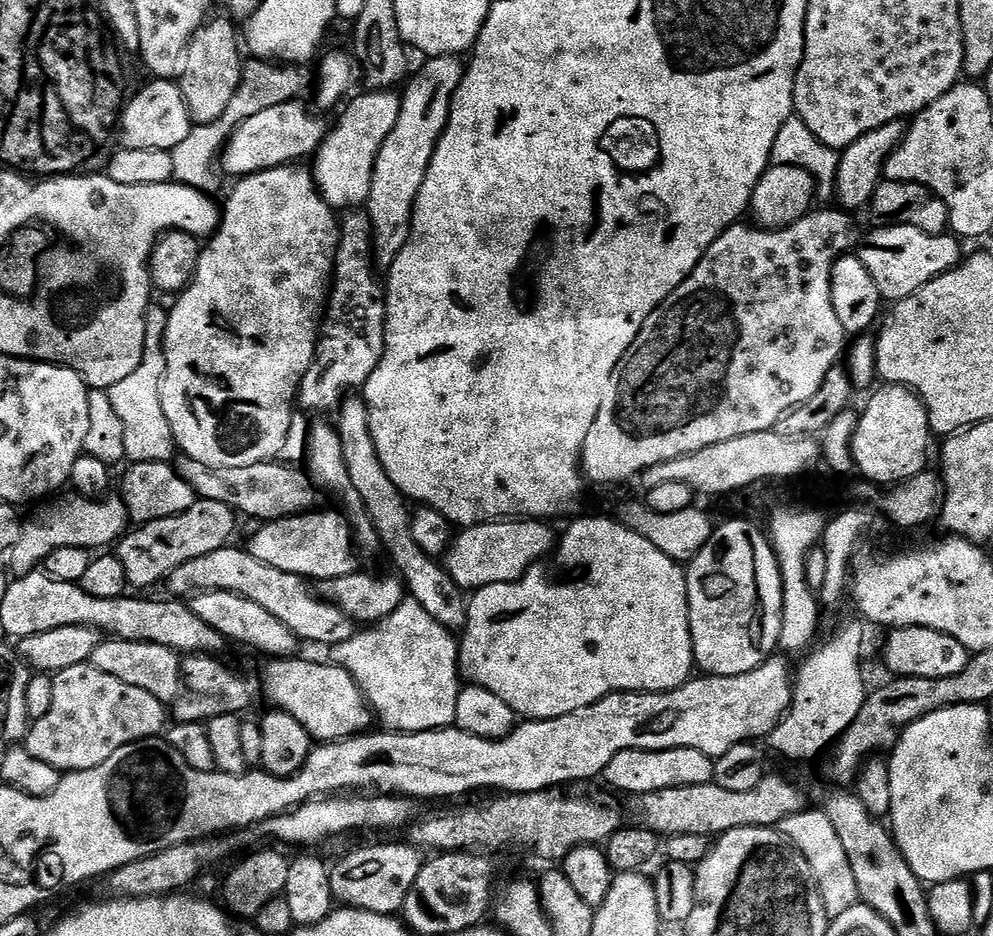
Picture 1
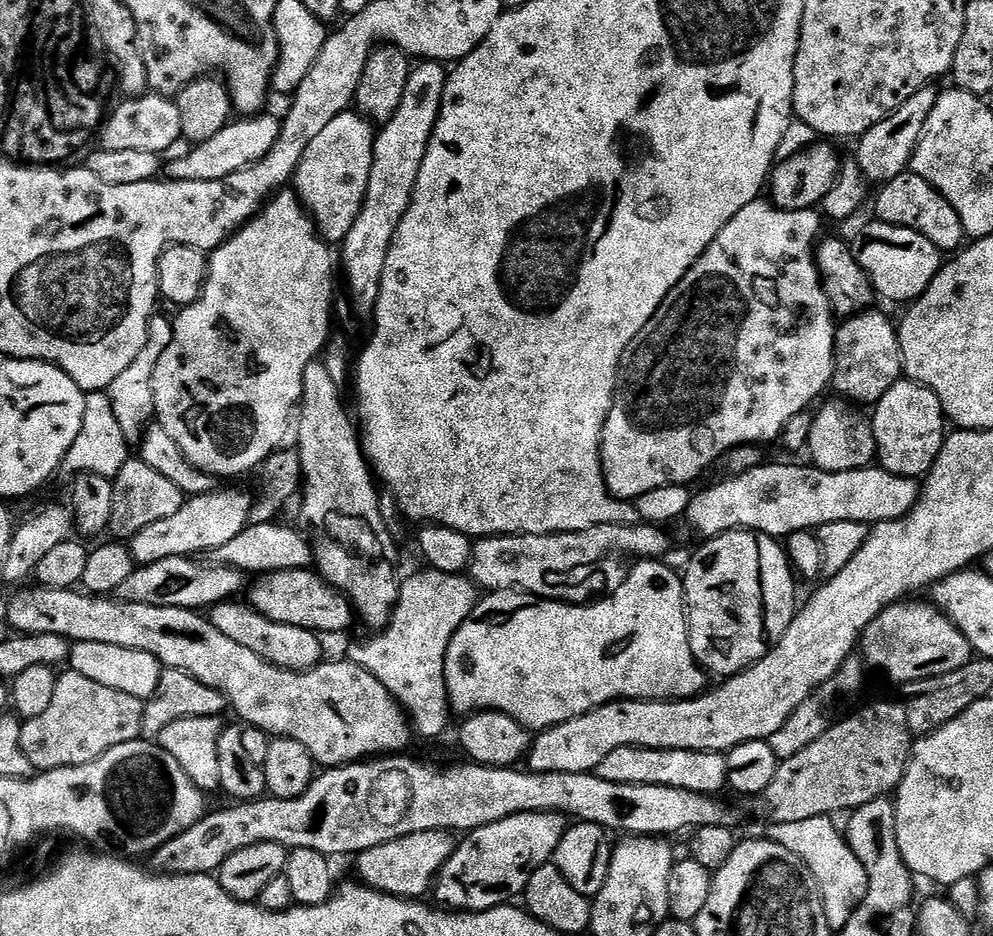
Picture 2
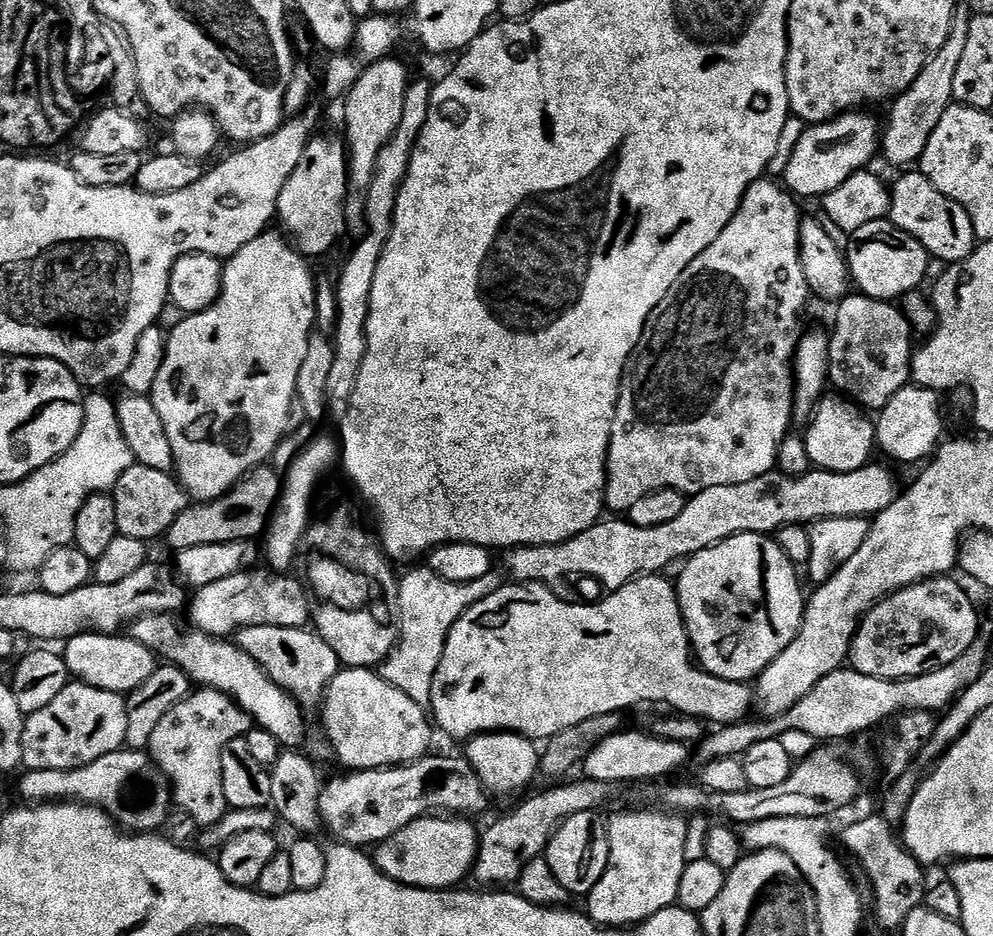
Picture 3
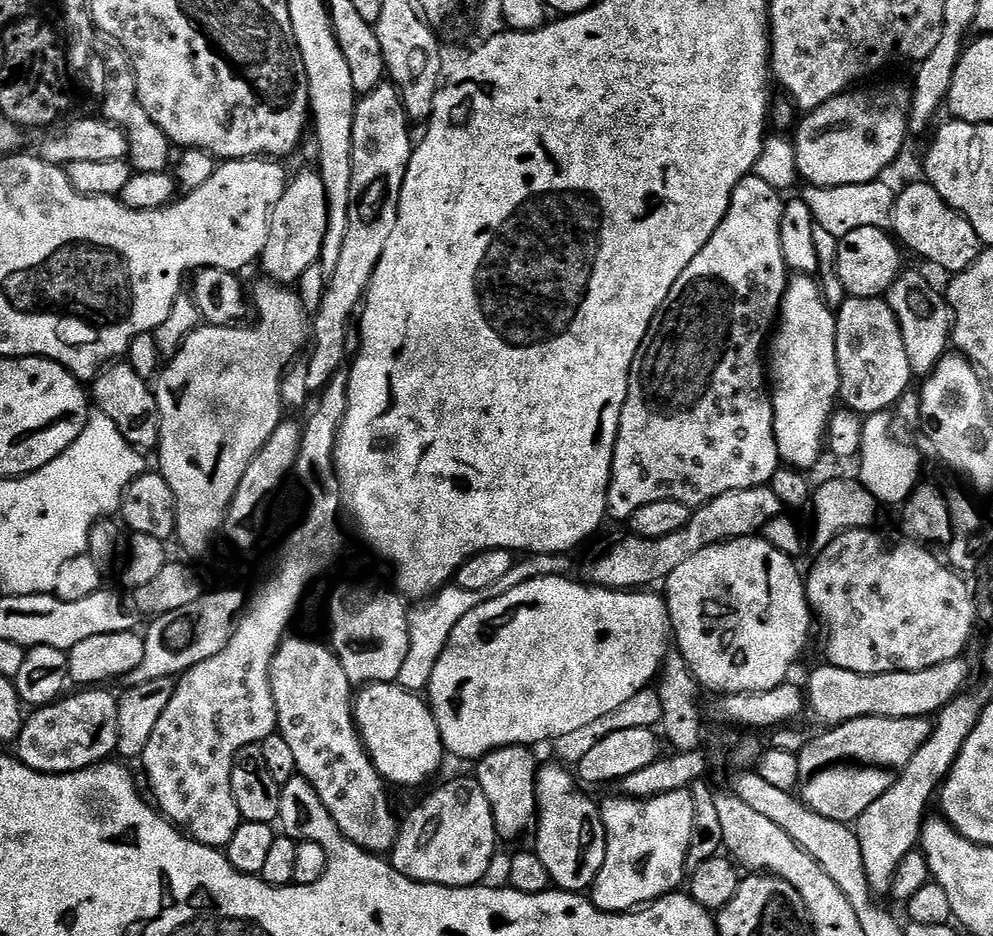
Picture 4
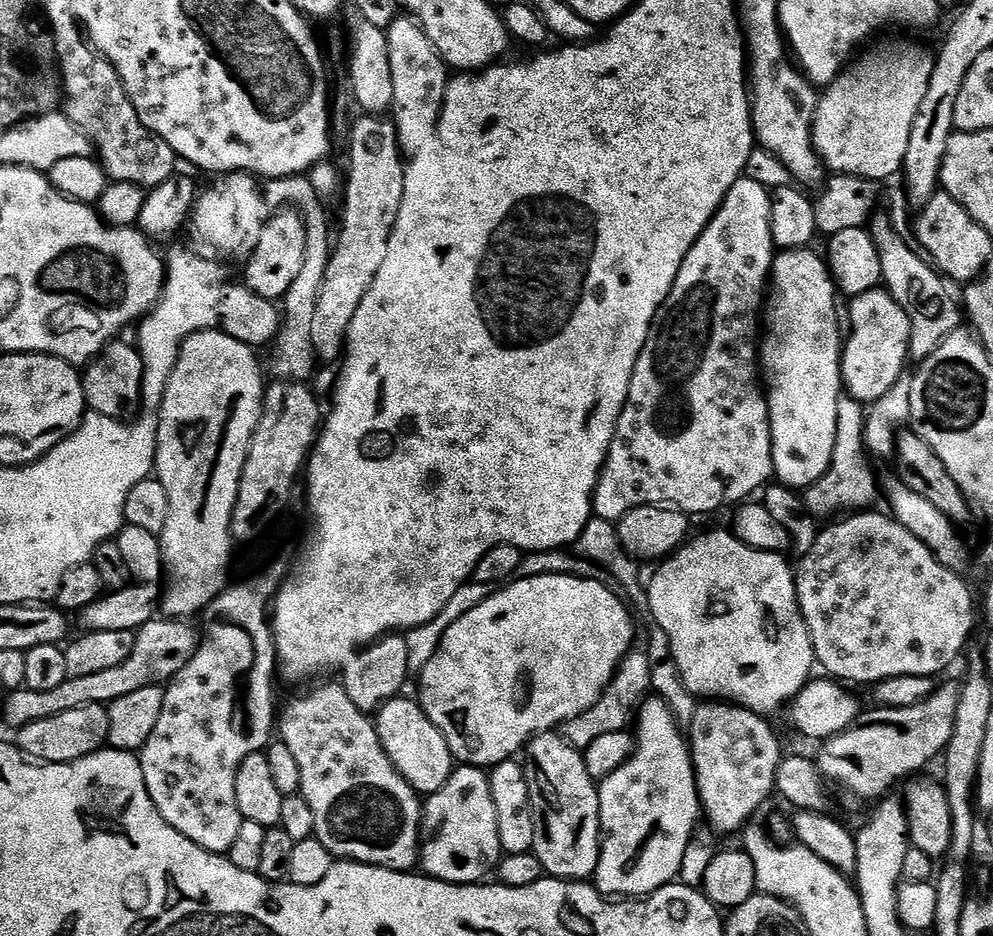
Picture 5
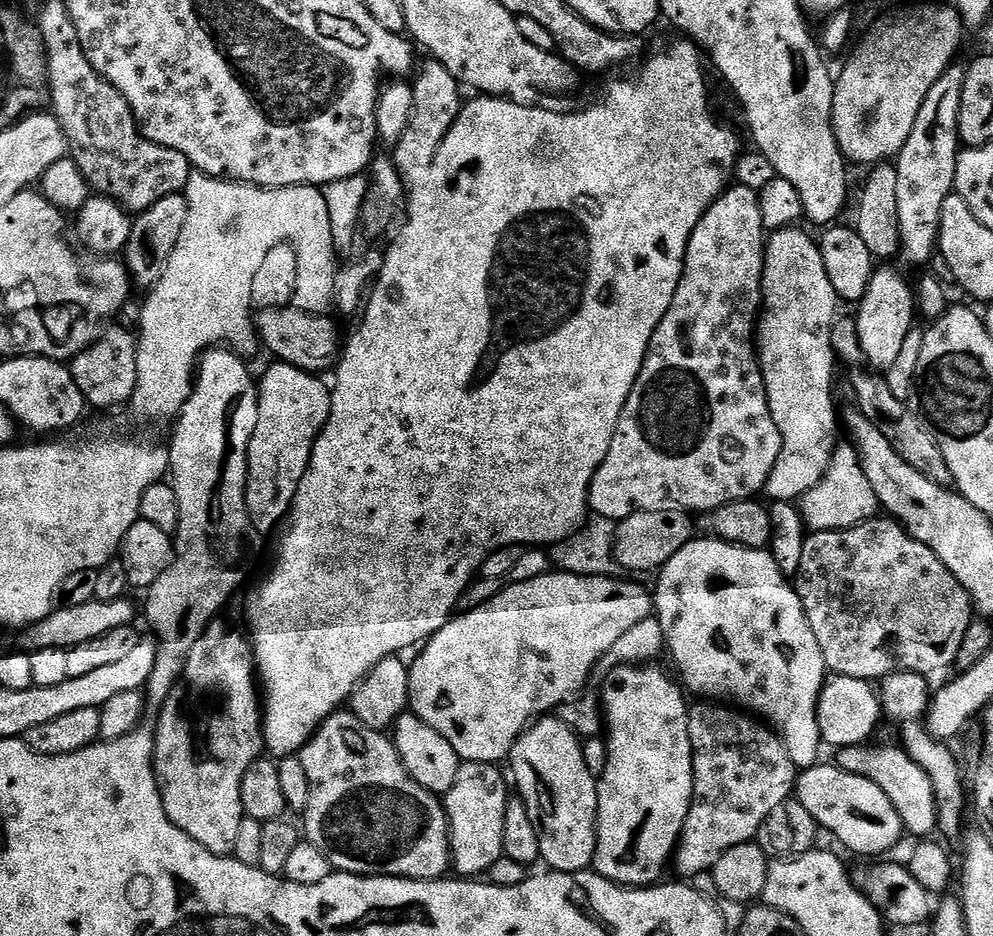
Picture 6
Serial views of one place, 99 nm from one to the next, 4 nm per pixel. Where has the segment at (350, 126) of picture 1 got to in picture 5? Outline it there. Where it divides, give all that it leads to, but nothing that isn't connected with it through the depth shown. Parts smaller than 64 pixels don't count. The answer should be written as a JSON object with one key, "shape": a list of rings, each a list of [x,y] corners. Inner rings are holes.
{"shape":[[[295,210],[277,211],[260,229],[251,252],[252,257],[244,268],[243,283],[262,298],[273,302],[283,301],[294,286],[294,280],[303,274],[303,263],[306,259],[304,217]],[[255,244],[256,249],[254,249]]]}

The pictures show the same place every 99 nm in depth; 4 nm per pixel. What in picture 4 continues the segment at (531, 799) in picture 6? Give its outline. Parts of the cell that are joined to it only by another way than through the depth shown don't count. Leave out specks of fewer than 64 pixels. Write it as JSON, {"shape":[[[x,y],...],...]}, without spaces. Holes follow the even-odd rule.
{"shape":[[[563,763],[539,765],[536,773],[538,819],[534,824],[534,851],[550,874],[553,885],[562,892],[587,893],[606,862],[606,830],[600,817],[600,804],[576,789],[578,780]]]}

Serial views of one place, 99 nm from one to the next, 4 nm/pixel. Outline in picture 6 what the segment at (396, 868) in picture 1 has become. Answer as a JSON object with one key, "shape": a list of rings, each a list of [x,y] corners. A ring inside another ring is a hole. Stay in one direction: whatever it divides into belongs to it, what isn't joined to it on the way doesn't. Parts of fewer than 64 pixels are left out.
{"shape":[[[461,763],[454,786],[443,793],[444,813],[448,815],[448,830],[452,838],[451,867],[460,878],[480,878],[494,862],[504,855],[502,826],[506,826],[506,806],[510,799],[510,784],[494,764]]]}

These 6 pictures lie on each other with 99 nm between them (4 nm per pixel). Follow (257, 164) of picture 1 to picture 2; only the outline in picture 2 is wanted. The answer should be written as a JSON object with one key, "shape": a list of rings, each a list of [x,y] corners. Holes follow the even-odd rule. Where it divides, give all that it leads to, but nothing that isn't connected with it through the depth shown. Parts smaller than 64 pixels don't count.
{"shape":[[[257,114],[251,118],[240,118],[229,122],[214,138],[205,144],[195,145],[186,158],[169,160],[166,164],[166,176],[169,180],[185,180],[186,182],[214,182],[226,178],[243,168],[249,168],[254,162],[266,158],[276,142],[278,142],[281,121],[269,114]]]}

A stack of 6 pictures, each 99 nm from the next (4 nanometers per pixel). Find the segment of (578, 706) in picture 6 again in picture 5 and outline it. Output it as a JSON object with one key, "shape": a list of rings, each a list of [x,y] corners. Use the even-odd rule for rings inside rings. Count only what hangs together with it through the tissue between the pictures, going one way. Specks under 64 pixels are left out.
{"shape":[[[638,648],[631,649],[624,656],[623,662],[620,663],[611,683],[608,684],[607,690],[600,696],[598,702],[590,710],[561,724],[561,736],[574,747],[583,750],[588,748],[595,739],[602,738],[605,734],[625,731],[633,721],[643,700],[649,695],[648,690],[651,684],[652,664],[649,656]]]}

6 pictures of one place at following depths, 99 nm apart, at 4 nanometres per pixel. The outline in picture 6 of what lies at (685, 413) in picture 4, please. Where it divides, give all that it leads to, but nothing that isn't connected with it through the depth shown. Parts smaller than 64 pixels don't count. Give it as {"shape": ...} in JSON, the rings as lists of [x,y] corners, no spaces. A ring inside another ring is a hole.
{"shape":[[[737,182],[721,192],[718,199],[705,210],[698,226],[692,231],[684,259],[684,273],[678,290],[674,294],[674,302],[670,302],[670,310],[666,310],[658,330],[652,336],[648,356],[644,359],[642,370],[630,390],[630,398],[626,398],[626,406],[618,418],[618,426],[614,430],[614,438],[610,442],[610,450],[606,454],[602,466],[598,466],[598,470],[592,475],[592,484],[588,487],[588,506],[597,517],[619,522],[627,516],[634,515],[635,512],[678,510],[689,514],[697,514],[696,512],[711,514],[715,508],[721,508],[730,502],[751,500],[759,497],[765,491],[768,475],[774,470],[774,462],[778,462],[778,454],[782,450],[782,438],[778,434],[778,426],[774,426],[774,418],[770,414],[756,341],[758,317],[762,311],[765,243],[766,229],[762,222],[760,193],[754,189],[747,189],[745,185]]]}

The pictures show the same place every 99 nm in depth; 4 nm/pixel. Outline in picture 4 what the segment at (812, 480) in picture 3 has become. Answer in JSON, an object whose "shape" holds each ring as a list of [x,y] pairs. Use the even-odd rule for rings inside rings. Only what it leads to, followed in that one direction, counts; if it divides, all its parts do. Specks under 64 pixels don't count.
{"shape":[[[765,486],[763,488],[751,488],[750,490],[730,490],[726,494],[718,494],[718,498],[714,498],[710,502],[701,504],[699,508],[695,509],[692,513],[692,517],[686,522],[686,526],[682,526],[682,530],[674,530],[674,534],[666,534],[664,538],[642,538],[641,536],[635,534],[627,534],[621,538],[617,544],[612,544],[596,561],[592,564],[592,580],[591,583],[597,588],[610,588],[613,590],[644,590],[649,586],[656,586],[659,582],[667,581],[670,574],[674,574],[674,570],[678,570],[678,566],[682,566],[682,562],[687,562],[690,558],[694,558],[694,554],[698,554],[698,550],[706,550],[706,546],[714,546],[715,544],[722,544],[726,540],[741,540],[744,536],[756,536],[763,528],[770,523],[775,516],[781,515],[782,505],[778,494],[774,494],[774,490],[770,486]]]}

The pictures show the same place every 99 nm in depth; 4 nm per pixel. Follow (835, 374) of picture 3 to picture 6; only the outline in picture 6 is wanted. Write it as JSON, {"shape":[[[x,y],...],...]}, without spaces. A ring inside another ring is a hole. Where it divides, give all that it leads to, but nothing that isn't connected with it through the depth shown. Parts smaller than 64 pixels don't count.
{"shape":[[[880,266],[873,271],[868,292],[858,301],[860,312],[855,313],[864,359],[876,370],[886,370],[898,362],[906,334],[914,327],[912,319],[918,316],[913,285],[904,281],[902,273],[888,267],[892,266]]]}

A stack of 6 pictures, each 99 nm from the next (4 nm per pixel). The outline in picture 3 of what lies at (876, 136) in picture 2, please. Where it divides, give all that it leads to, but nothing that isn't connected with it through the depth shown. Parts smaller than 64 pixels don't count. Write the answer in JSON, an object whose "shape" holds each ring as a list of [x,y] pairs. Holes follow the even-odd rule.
{"shape":[[[964,2],[957,3],[956,16],[953,18],[950,36],[946,38],[946,46],[942,46],[942,50],[938,50],[938,54],[934,54],[926,66],[922,66],[922,74],[914,78],[911,86],[891,101],[892,113],[888,116],[888,125],[883,125],[879,151],[894,167],[903,169],[919,161],[920,155],[926,150],[926,142],[930,142],[930,134],[934,134],[934,126],[942,122],[942,114],[946,114],[946,110],[952,107],[954,74],[958,71],[958,61],[966,50],[966,34],[970,31],[972,18],[973,13],[968,12]]]}

